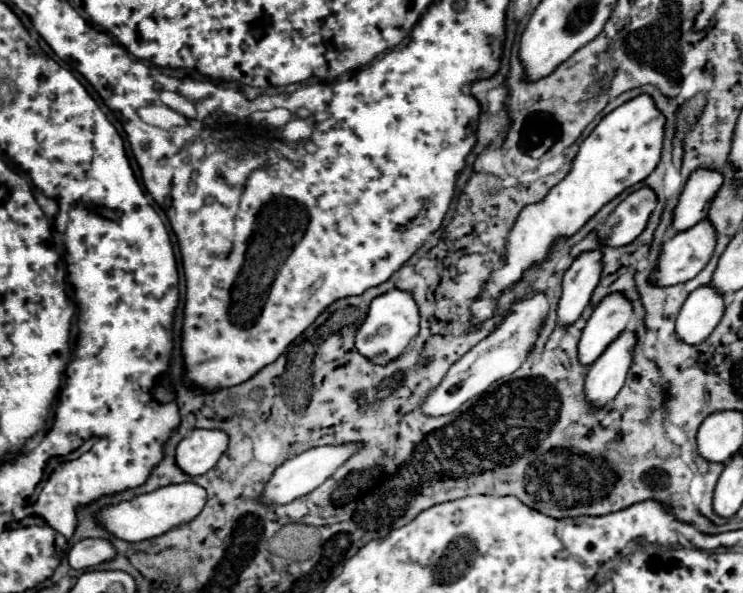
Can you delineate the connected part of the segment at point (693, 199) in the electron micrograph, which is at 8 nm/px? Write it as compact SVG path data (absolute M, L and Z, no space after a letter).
M709 168L695 170L689 176L689 180L677 200L677 206L673 210L671 228L675 232L683 232L691 226L695 226L697 222L701 222L707 216L707 208L721 184L723 184L723 178L719 172L709 170Z

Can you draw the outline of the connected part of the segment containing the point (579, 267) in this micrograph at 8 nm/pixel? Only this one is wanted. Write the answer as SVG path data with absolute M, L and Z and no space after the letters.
M583 252L563 276L563 292L557 304L557 324L571 326L587 308L591 294L601 278L601 254Z

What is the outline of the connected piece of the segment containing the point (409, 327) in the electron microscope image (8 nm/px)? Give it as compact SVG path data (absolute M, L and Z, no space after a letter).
M391 290L387 294L377 296L371 302L371 308L367 312L367 320L357 332L355 348L369 358L375 364L387 364L393 358L397 358L401 352L407 350L409 342L419 334L419 310L413 298L407 292Z

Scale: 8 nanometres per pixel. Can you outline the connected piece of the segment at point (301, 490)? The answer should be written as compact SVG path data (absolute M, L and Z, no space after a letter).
M341 444L341 446L319 446L319 448L311 448L299 456L289 458L287 462L283 462L273 474L271 480L265 484L263 494L261 494L261 504L289 504L293 500L297 500L299 496L309 494L311 490L315 490L319 484L323 484L323 480L327 480L351 454L355 454L359 450L361 444Z

